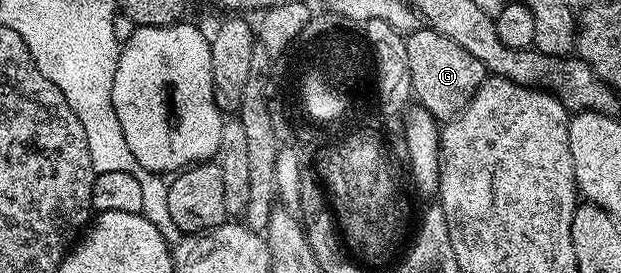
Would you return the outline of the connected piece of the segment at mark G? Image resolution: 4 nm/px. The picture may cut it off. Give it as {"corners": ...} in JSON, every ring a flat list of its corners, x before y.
{"corners":[[415,28,406,36,406,50,417,107,428,110,428,114,432,114,439,122,459,116,476,90,488,79,487,70,479,60,472,58,472,54,464,50,464,46,456,46,452,38,444,38,444,34,440,34,435,28]]}

